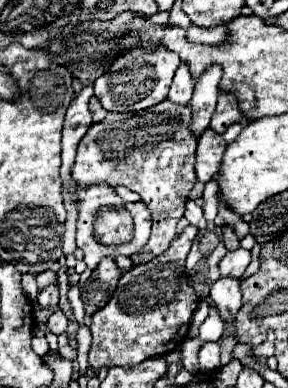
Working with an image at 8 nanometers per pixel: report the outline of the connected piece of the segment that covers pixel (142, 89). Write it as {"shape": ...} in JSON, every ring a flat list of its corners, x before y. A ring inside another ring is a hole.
{"shape":[[163,46,155,48,151,54,143,52,143,48,133,48,129,54,119,56,109,70,95,80,95,96,99,98,101,106,109,112,139,112,147,110,167,98,171,88,171,80,175,76,177,66,181,64,175,52,165,50]]}

